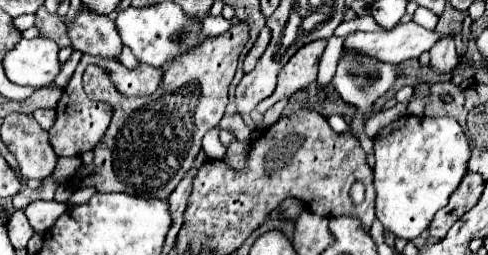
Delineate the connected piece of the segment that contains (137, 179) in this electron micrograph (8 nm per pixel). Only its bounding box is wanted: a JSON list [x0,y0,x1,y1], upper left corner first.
[71,21,247,197]

